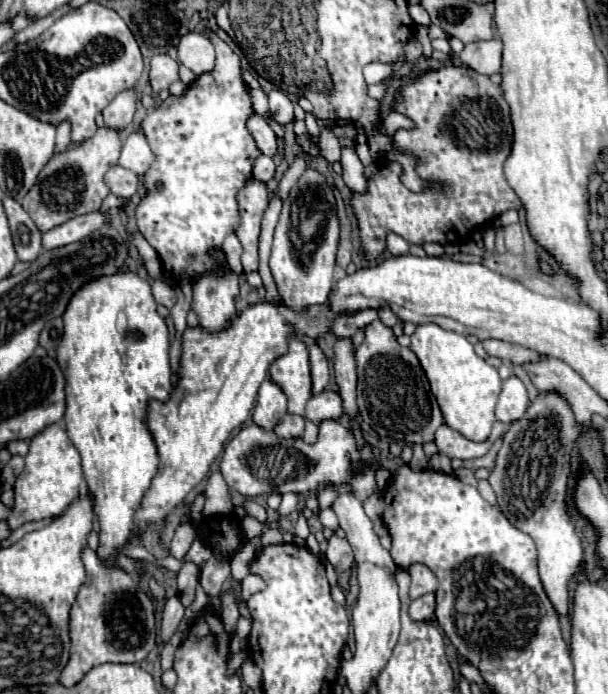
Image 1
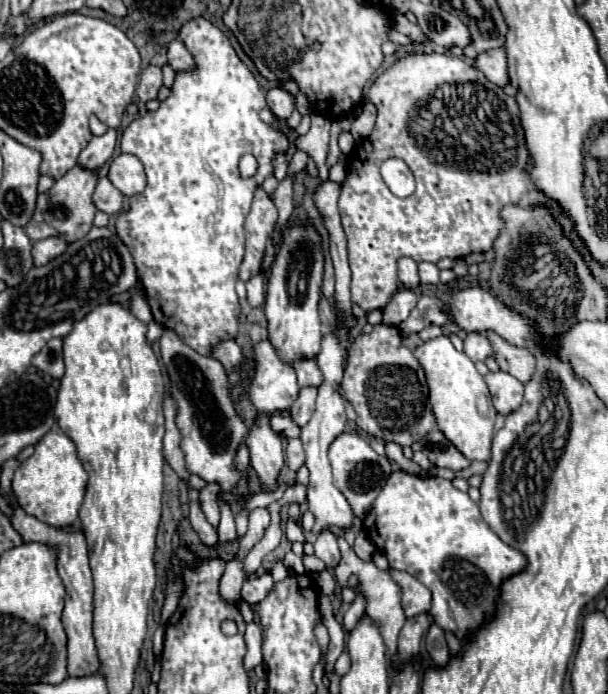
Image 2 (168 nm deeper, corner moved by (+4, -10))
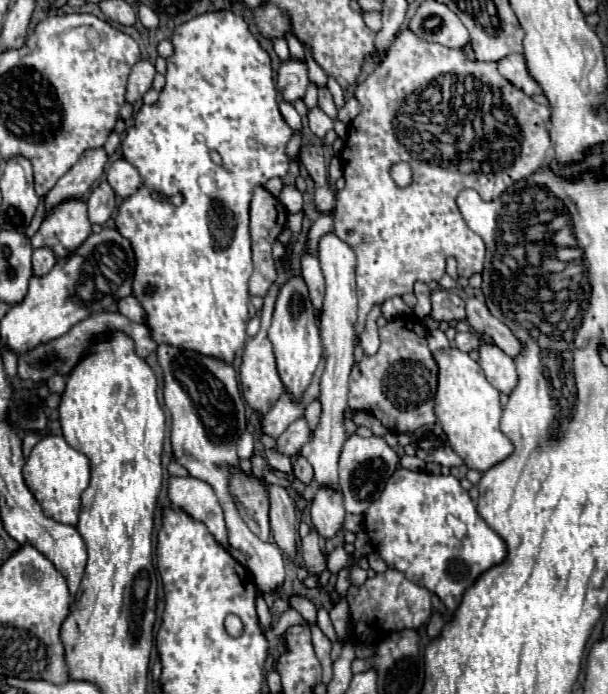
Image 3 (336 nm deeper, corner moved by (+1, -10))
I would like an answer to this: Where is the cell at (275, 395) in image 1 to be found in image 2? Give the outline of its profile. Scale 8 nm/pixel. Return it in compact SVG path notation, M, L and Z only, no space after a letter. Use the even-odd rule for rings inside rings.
M259 413L249 429L245 445L251 455L251 467L257 471L261 485L267 491L277 487L277 475L285 465L283 437L269 425L271 413Z

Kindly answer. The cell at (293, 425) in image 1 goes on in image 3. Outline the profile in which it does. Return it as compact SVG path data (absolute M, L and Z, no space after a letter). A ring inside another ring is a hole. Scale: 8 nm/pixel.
M302 455L294 457L292 465L294 465L294 475L296 475L304 485L312 485L312 483L314 483L314 471L312 471L310 463L308 463Z

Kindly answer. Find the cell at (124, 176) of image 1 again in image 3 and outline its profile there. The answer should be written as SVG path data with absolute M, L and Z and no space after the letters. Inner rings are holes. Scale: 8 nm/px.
M102 181L92 191L92 197L88 197L86 205L88 205L88 219L90 219L90 223L104 225L110 219L114 207L116 207L116 197L114 197L112 187L106 181Z

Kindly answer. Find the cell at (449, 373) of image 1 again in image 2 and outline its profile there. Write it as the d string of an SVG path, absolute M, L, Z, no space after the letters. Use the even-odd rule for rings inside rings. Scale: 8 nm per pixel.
M445 335L425 341L413 353L425 371L425 379L429 385L429 403L433 407L439 431L443 431L443 435L451 443L455 443L455 447L467 459L487 461L491 453L491 439L495 433L493 423L495 423L497 411L491 403L487 383L475 369L473 361L465 353L459 353L453 347L451 339Z

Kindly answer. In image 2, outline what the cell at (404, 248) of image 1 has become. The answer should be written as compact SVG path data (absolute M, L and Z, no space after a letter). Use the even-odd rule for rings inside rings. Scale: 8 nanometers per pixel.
M401 257L397 263L397 275L399 279L411 287L417 289L419 287L419 275L417 275L417 263L411 257Z

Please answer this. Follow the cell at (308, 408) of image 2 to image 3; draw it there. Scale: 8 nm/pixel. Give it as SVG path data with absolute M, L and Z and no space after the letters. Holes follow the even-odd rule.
M298 419L290 423L290 427L276 439L276 451L288 457L296 457L300 449L306 445L308 437L310 437L310 429L306 419Z

